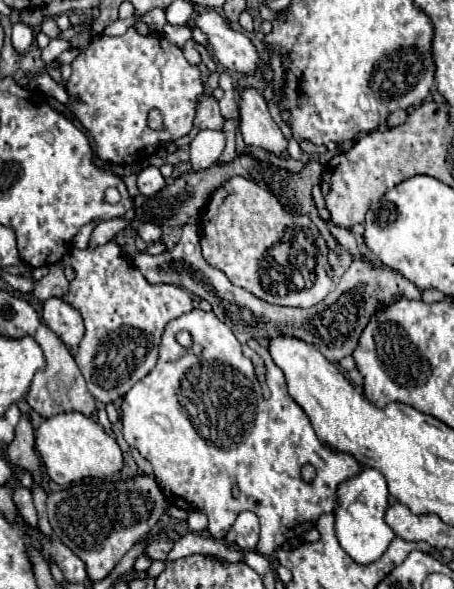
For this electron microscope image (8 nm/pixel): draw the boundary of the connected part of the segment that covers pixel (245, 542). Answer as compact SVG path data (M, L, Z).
M244 510L238 514L238 518L232 526L232 532L228 532L228 536L226 536L226 542L232 546L238 546L240 550L246 552L256 546L258 532L260 532L260 526L258 526L256 514L250 510Z

